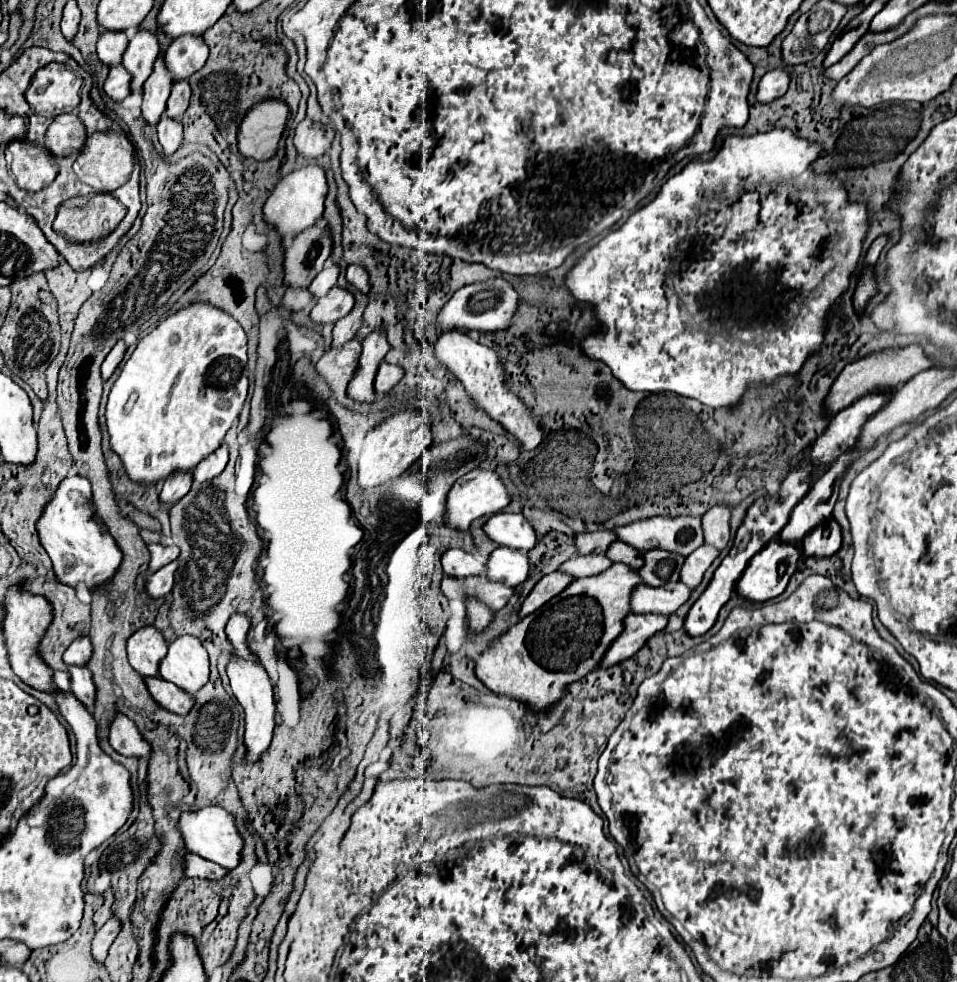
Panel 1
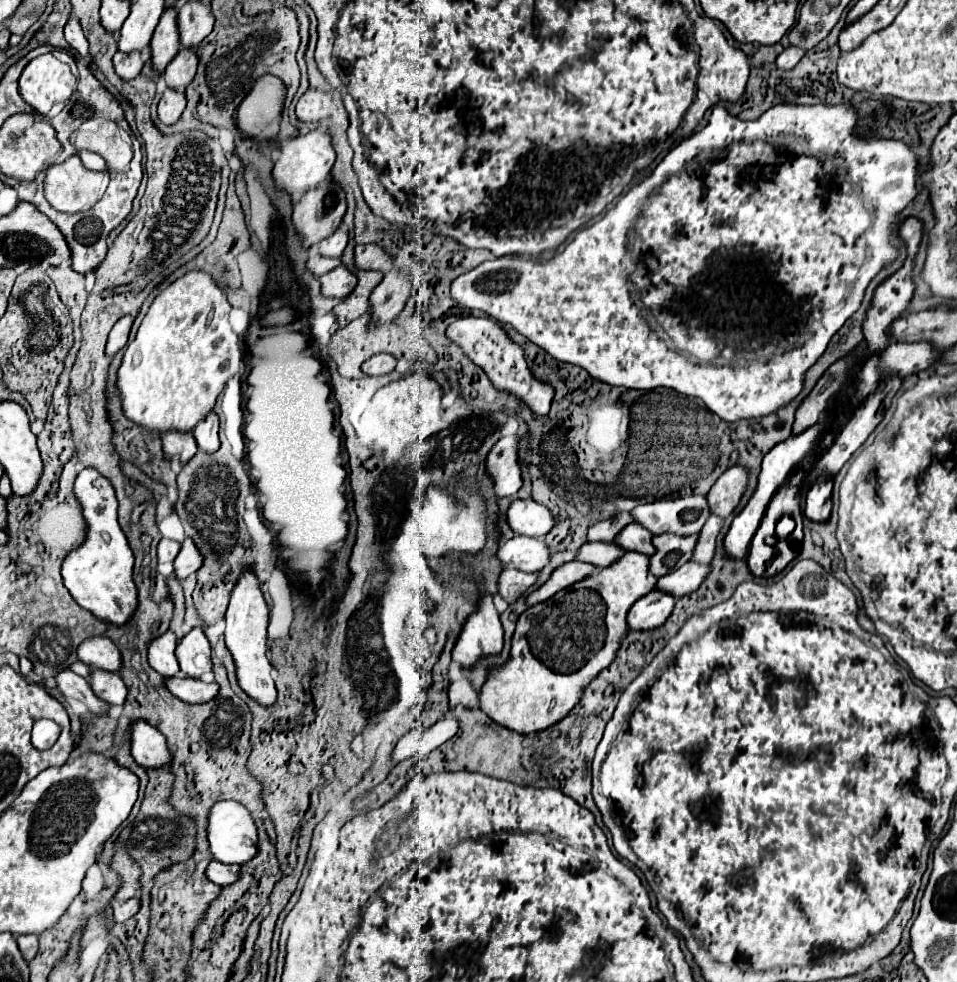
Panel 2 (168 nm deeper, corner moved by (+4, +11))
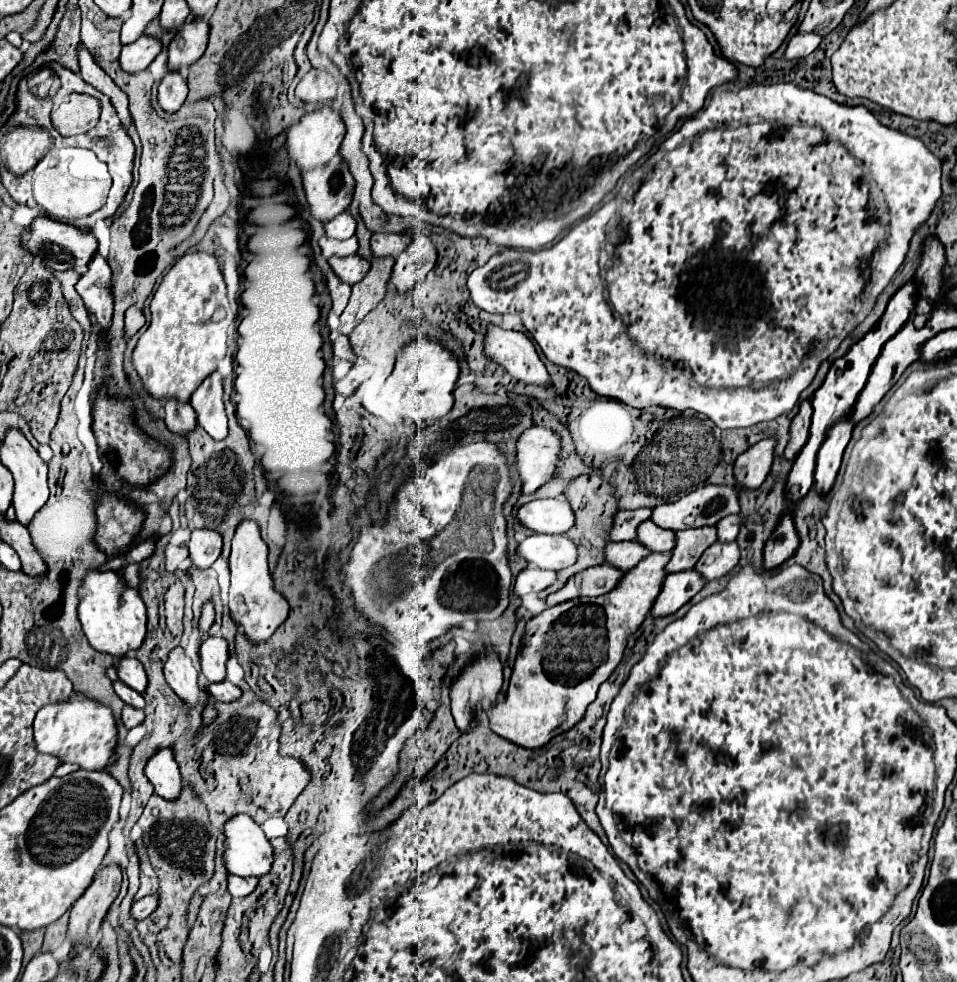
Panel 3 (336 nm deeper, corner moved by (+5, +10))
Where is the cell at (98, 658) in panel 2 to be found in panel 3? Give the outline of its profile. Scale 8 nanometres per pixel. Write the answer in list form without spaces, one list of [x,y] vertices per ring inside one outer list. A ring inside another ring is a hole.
[[[124,656],[124,658],[116,660],[116,668],[118,668],[120,680],[126,686],[130,686],[132,690],[144,694],[144,690],[148,686],[148,678],[146,678],[146,672],[144,672],[142,664],[134,656]]]

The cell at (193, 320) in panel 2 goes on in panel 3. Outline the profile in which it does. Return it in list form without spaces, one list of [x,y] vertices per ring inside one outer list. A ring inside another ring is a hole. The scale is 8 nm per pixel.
[[[208,252],[184,254],[162,278],[152,296],[150,312],[150,326],[134,350],[134,368],[152,396],[174,396],[190,402],[192,392],[216,370],[218,360],[226,354],[228,326],[234,322],[216,256]]]

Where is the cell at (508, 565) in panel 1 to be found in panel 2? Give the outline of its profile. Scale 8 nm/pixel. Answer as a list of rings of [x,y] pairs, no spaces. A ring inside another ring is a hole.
[[[515,535],[497,549],[497,557],[505,567],[513,565],[515,569],[521,569],[525,573],[535,573],[547,563],[549,549],[543,539]]]

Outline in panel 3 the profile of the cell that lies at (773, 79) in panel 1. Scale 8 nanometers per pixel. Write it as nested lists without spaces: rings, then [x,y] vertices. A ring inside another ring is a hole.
[[[808,32],[808,34],[794,34],[788,42],[788,48],[786,48],[786,58],[788,60],[794,60],[794,58],[804,58],[808,54],[812,54],[818,44],[822,42],[822,36],[816,34],[816,32]]]

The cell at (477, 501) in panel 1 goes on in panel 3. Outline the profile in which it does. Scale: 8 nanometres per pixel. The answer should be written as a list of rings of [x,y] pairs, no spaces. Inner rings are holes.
[[[532,426],[518,440],[518,474],[522,478],[522,494],[532,494],[550,482],[558,468],[562,440],[558,432]]]

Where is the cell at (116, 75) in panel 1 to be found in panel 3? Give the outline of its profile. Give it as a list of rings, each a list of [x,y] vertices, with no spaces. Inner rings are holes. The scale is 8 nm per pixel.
[[[142,34],[136,42],[122,48],[122,54],[120,54],[122,70],[130,74],[146,70],[152,64],[152,60],[160,54],[160,50],[162,50],[162,42],[158,38]]]

